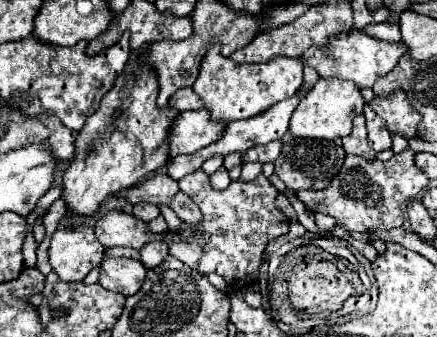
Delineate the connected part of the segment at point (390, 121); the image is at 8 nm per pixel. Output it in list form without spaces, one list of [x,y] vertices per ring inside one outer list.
[[[396,92],[396,94],[392,94],[390,98],[384,98],[384,100],[374,98],[372,108],[378,116],[384,118],[390,132],[404,134],[406,138],[416,136],[416,124],[420,122],[420,116],[414,114],[414,110],[408,104],[404,92]]]

